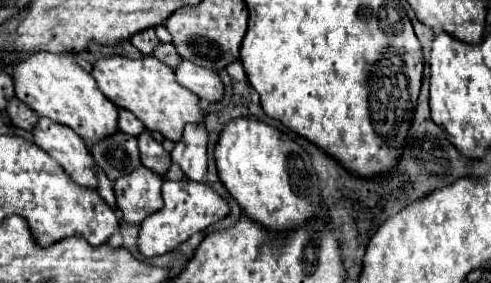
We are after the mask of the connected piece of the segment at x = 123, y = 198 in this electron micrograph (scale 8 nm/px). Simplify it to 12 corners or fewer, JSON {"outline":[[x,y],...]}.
{"outline":[[147,167],[113,181],[121,219],[139,225],[163,207]]}

